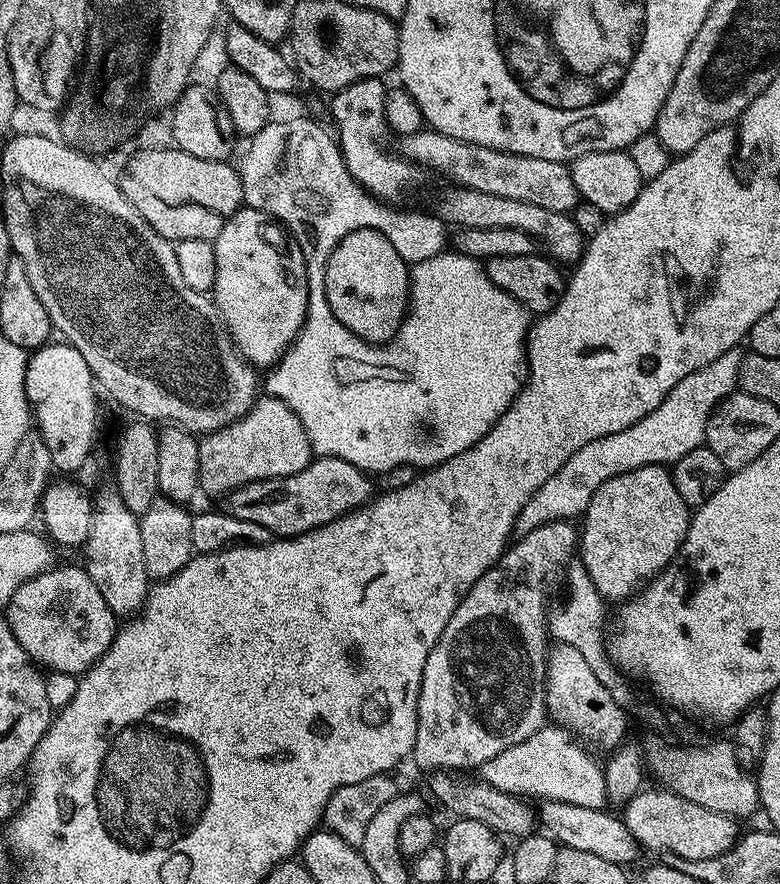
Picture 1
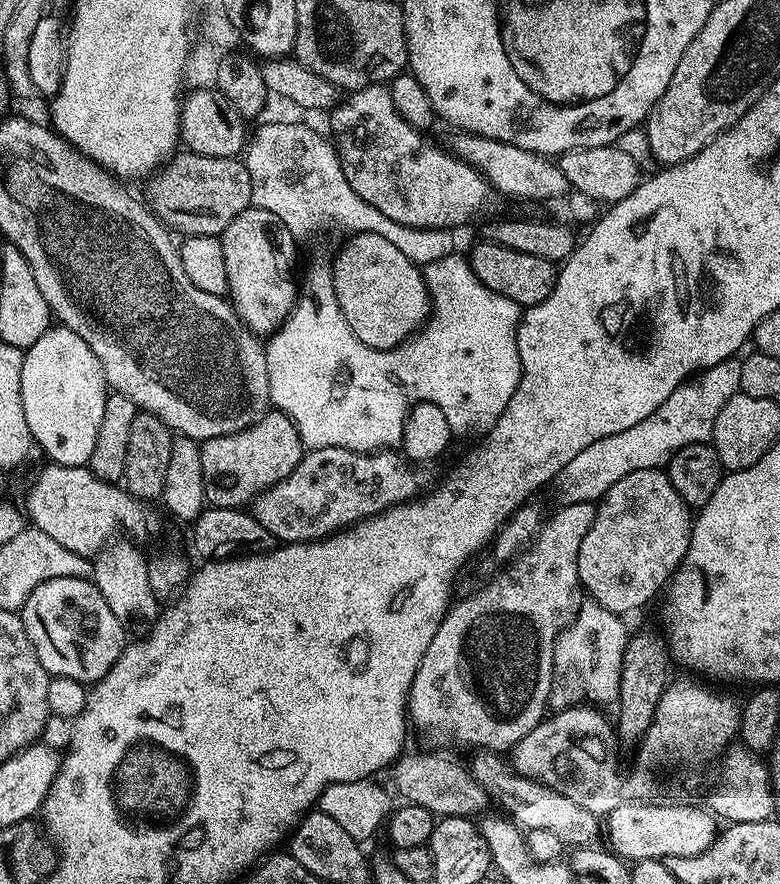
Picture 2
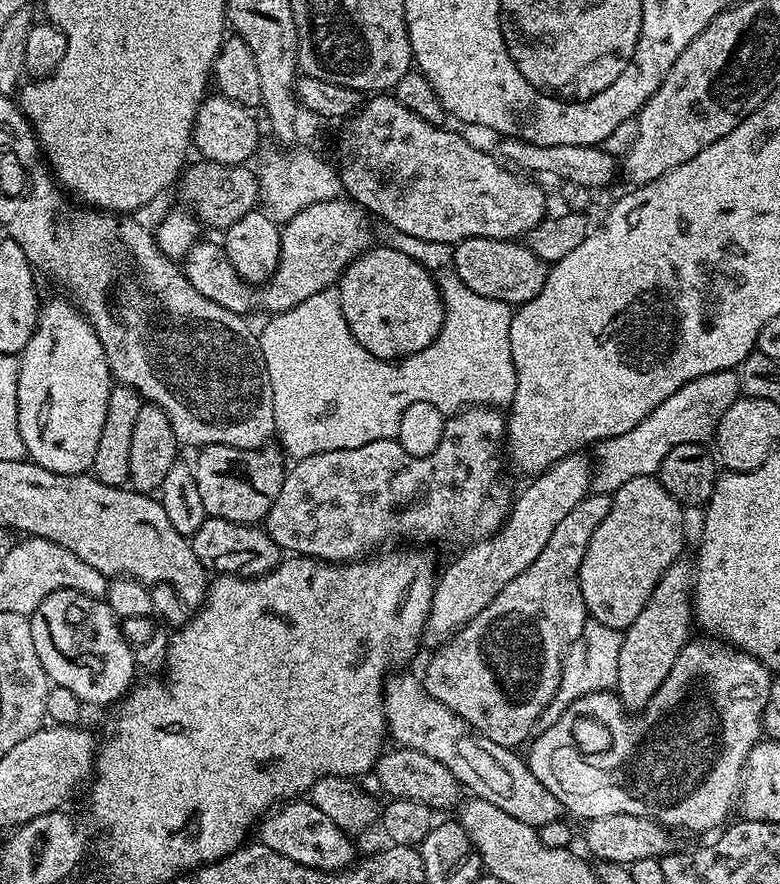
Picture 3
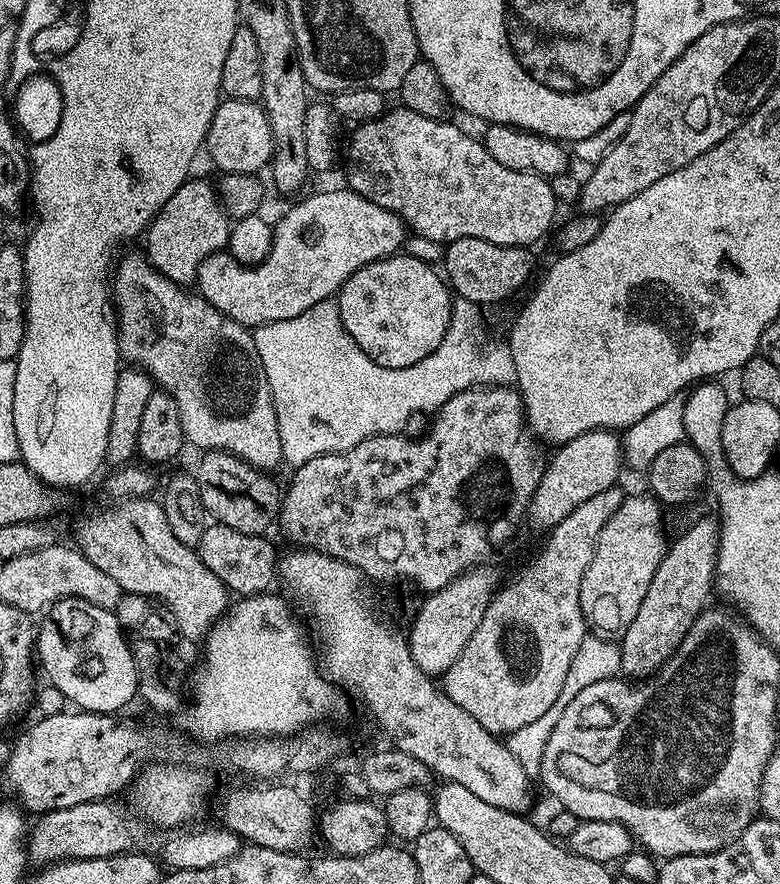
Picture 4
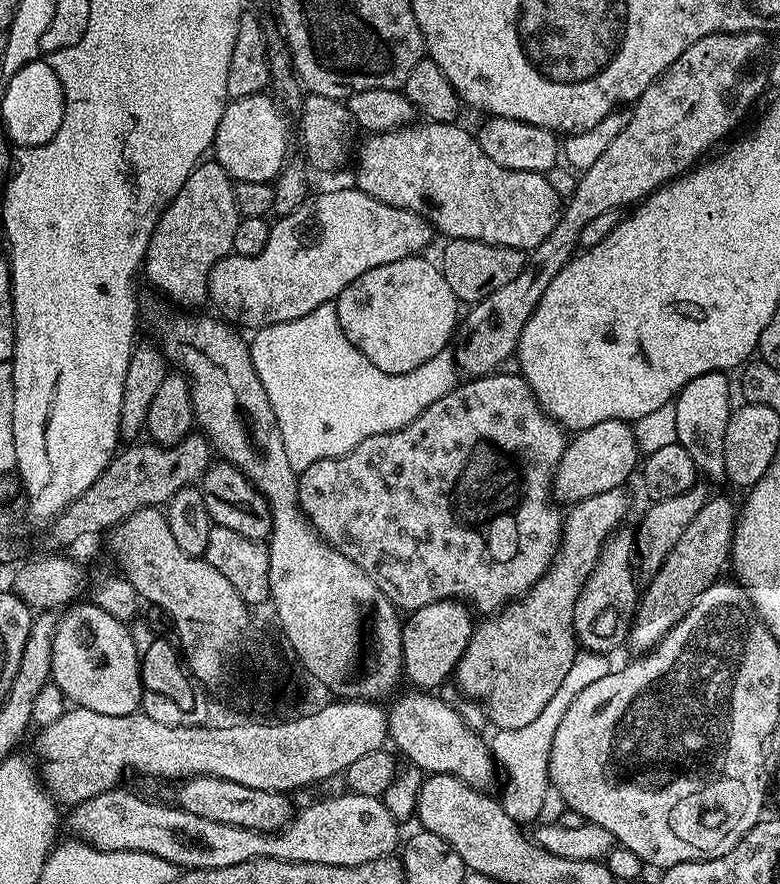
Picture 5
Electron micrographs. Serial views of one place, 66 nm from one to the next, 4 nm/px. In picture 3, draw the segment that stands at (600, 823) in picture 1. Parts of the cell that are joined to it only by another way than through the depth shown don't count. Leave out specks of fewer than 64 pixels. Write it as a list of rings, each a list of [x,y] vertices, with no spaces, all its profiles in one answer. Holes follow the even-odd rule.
[[[403,672],[396,674],[401,676],[393,675],[384,690],[386,732],[391,739],[392,736],[396,739],[399,747],[430,754],[430,758],[442,762],[467,791],[469,788],[475,799],[490,802],[490,806],[498,806],[498,810],[506,810],[506,814],[518,818],[518,822],[526,822],[538,830],[546,822],[561,819],[562,805],[558,798],[534,778],[527,759],[521,753],[519,756],[519,751],[490,742],[483,732],[471,728],[461,716],[454,714],[454,710],[430,696],[419,675]]]

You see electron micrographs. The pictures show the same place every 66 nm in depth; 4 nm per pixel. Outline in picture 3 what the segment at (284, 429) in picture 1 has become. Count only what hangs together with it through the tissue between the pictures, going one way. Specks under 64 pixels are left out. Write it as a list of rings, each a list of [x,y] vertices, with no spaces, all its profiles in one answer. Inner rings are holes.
[[[205,444],[195,455],[192,473],[198,482],[198,495],[202,498],[205,513],[214,518],[226,518],[226,522],[259,525],[268,515],[270,506],[274,506],[274,498],[278,498],[278,490],[282,490],[282,482],[286,475],[285,453],[276,446],[265,446],[257,450],[235,448],[225,444]]]

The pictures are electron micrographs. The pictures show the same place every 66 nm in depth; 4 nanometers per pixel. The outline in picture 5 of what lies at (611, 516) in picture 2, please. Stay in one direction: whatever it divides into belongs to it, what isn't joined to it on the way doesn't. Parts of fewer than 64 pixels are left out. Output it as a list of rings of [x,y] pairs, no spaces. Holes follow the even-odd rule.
[[[617,530],[609,536],[574,606],[576,639],[579,647],[586,652],[612,654],[615,648],[623,649],[628,639],[632,619],[635,617],[638,601],[637,573],[634,571],[636,546],[633,533],[624,531]],[[632,568],[634,573],[632,573]]]

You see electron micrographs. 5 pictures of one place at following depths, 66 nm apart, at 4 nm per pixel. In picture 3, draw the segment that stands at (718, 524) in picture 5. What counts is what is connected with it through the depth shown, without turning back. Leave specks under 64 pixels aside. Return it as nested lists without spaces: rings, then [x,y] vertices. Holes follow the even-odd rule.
[[[687,559],[676,560],[663,572],[658,586],[651,592],[638,617],[623,631],[621,653],[618,654],[618,682],[614,689],[625,711],[638,714],[657,692],[677,660],[678,654],[690,639],[692,585],[694,568]]]

